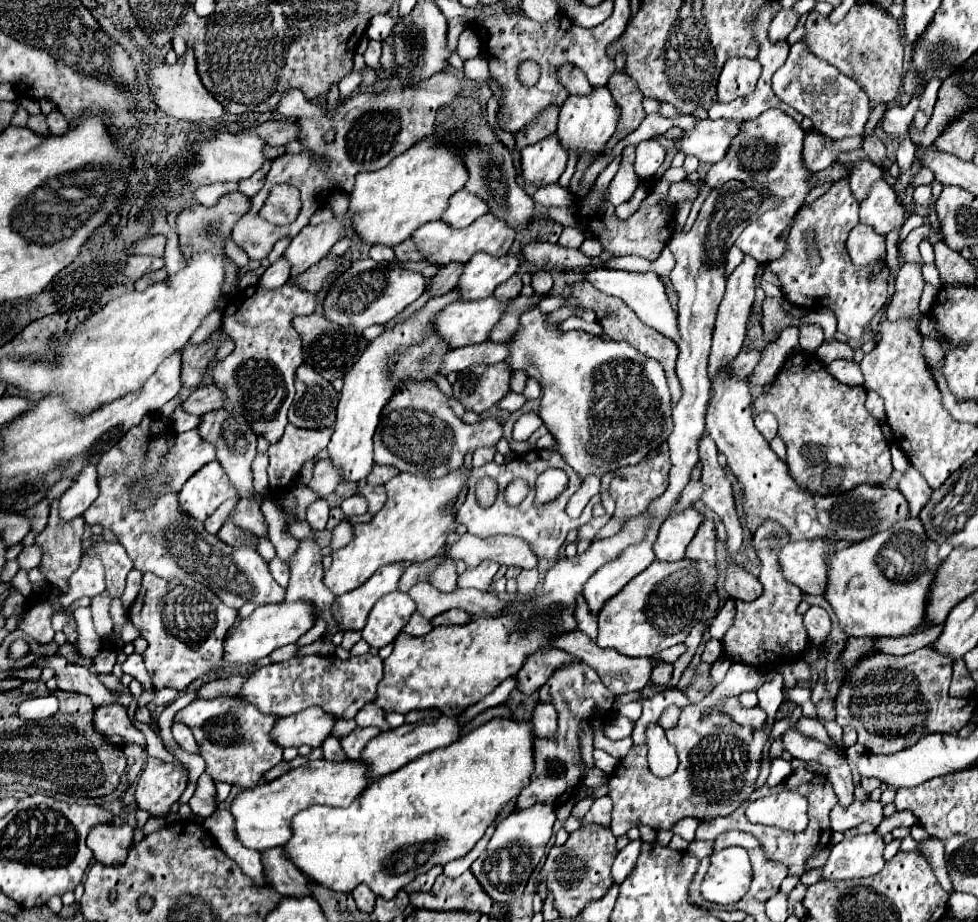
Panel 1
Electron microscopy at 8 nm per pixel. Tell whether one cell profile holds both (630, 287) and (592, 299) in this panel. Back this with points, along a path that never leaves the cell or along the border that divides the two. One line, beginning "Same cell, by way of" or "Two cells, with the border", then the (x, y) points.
Two cells, with the border (585, 281), (590, 282), (597, 290), (601, 290), (605, 294), (623, 299), (625, 304), (628, 304), (647, 326), (658, 330), (676, 343)

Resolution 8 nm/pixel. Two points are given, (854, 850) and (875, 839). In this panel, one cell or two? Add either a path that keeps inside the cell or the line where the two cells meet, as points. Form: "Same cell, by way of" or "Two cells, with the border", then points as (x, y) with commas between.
Same cell, by way of (864, 847)

